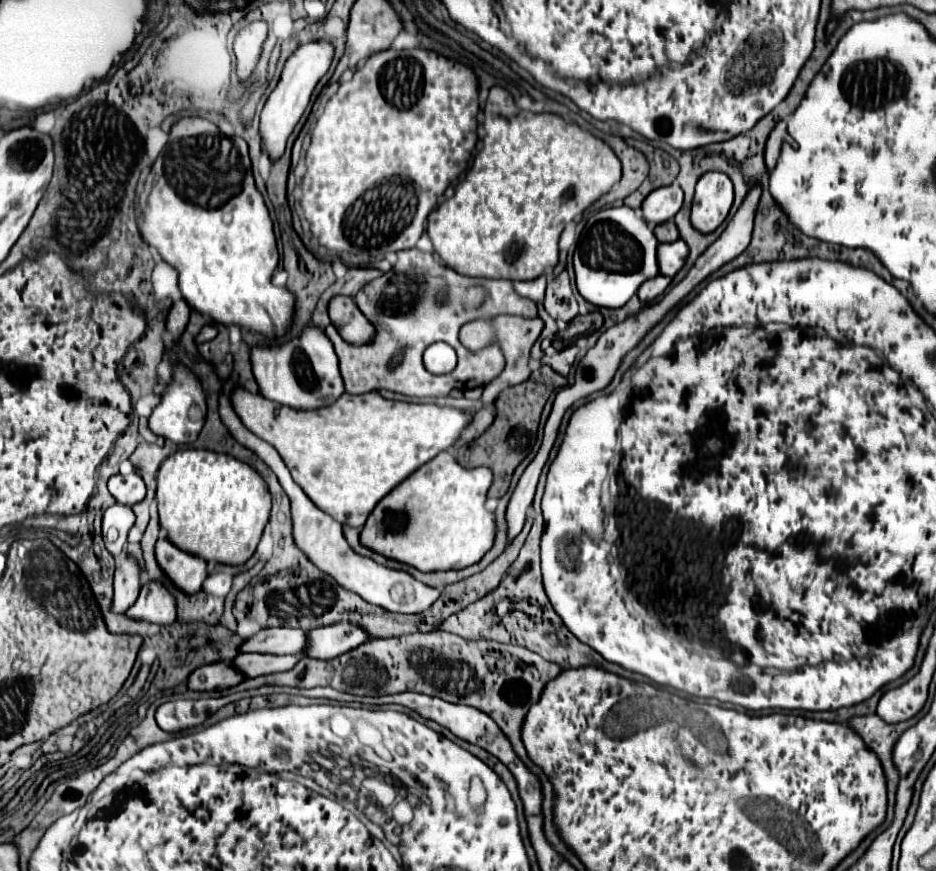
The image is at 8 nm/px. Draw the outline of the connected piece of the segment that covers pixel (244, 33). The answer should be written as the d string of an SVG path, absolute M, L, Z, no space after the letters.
M256 21L248 27L244 27L236 41L234 41L234 53L238 59L238 75L242 81L246 81L258 61L260 55L260 45L266 37L266 23L264 21Z

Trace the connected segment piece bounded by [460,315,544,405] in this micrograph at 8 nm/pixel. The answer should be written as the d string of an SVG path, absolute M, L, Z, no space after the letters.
M498 315L498 317L490 317L490 319L476 319L476 321L470 321L466 323L462 329L460 329L460 341L466 349L484 349L486 345L500 345L502 353L504 353L504 359L506 359L506 367L504 371L494 379L490 381L486 387L484 387L484 393L480 397L482 405L490 405L496 401L496 397L512 387L512 385L518 385L522 381L526 381L530 377L530 367L528 367L528 359L530 359L530 347L534 345L534 341L538 339L540 331L542 331L544 323L542 319L534 317L534 319L524 319L524 317L514 317L514 315Z

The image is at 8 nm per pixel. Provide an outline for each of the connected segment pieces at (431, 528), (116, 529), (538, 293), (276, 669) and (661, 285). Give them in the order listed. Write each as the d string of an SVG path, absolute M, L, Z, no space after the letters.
M440 453L380 501L368 517L360 541L372 551L420 571L470 567L492 549L496 537L496 515L486 509L490 485L488 467L464 469L450 453Z
M114 503L112 507L108 507L104 511L102 535L104 535L106 549L114 557L122 553L124 543L126 543L126 535L128 535L132 525L134 525L134 511L132 511L132 507L126 507L122 503Z
M538 277L534 281L514 281L514 291L520 293L526 299L532 301L542 301L544 299L544 291L546 291L546 277Z
M242 653L232 665L246 677L290 671L300 661L298 655L268 655L268 653Z
M658 275L658 277L650 279L650 281L646 281L646 283L638 289L640 301L642 301L642 303L650 303L650 301L658 299L660 295L664 295L664 291L666 291L668 285L670 285L670 281L672 281L672 279L666 277L666 275Z

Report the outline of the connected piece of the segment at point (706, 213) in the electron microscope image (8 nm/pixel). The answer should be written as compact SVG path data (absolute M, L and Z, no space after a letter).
M720 171L704 173L696 183L696 195L692 203L692 225L700 233L712 233L728 217L734 201L734 189L730 177Z

